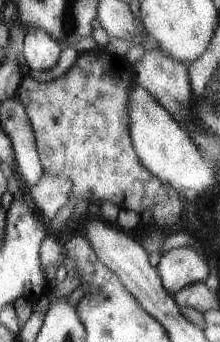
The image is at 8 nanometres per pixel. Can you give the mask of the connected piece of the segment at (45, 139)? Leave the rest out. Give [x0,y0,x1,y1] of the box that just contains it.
[17,47,183,233]

